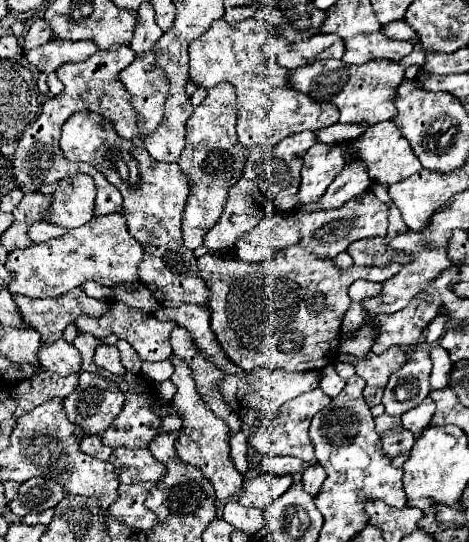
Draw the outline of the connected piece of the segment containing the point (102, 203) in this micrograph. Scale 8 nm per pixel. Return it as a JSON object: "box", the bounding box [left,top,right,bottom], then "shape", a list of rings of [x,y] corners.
{"box":[95,184,123,216],"shape":[[[99,184],[97,186],[97,204],[95,204],[95,216],[105,216],[111,212],[121,212],[123,198],[119,196],[119,190],[111,184]]]}

